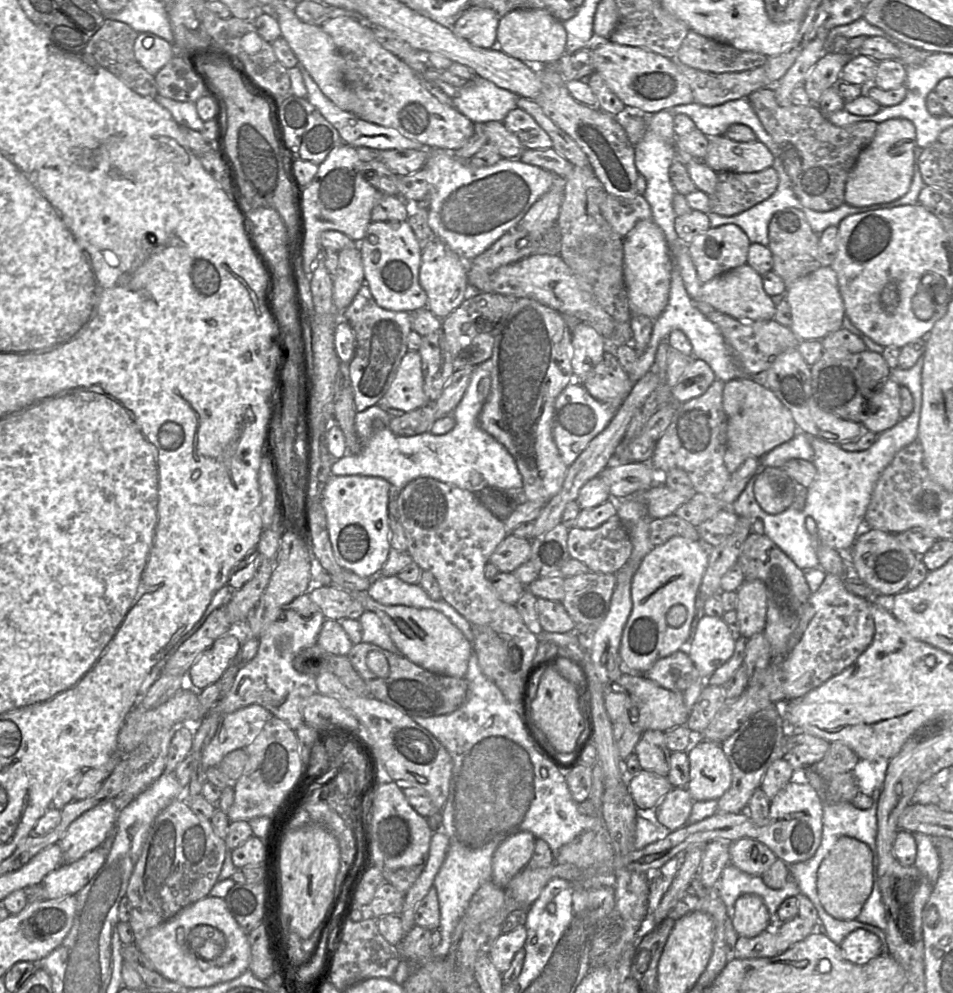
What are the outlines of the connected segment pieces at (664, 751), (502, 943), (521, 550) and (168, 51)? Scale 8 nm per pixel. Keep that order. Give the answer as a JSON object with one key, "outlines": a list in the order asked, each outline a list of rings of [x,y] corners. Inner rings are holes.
{"outlines":[[[[660,730],[644,731],[634,753],[638,756],[642,769],[662,776],[668,775],[671,751],[665,744],[664,732]]],[[[519,926],[508,933],[501,933],[494,941],[489,957],[500,973],[508,970],[516,953],[524,947],[526,938],[526,927]]],[[[507,534],[491,554],[489,562],[495,565],[499,572],[512,573],[530,558],[531,539]]],[[[151,32],[139,33],[133,49],[137,61],[153,76],[176,55],[171,43]]]]}

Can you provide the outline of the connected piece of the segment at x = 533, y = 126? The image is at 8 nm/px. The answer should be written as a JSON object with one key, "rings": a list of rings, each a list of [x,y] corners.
{"rings":[[[520,108],[511,110],[503,121],[505,128],[514,134],[526,149],[549,149],[553,142],[535,119]]]}

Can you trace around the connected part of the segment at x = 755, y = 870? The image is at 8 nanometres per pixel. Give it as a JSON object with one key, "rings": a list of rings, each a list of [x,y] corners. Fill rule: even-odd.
{"rings":[[[743,837],[729,847],[730,864],[751,875],[762,876],[778,859],[774,852],[762,842]]]}

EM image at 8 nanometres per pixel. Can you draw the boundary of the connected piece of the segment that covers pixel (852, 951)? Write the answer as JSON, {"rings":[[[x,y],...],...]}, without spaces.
{"rings":[[[859,928],[849,933],[840,944],[848,961],[864,965],[882,953],[880,939],[874,933]]]}

